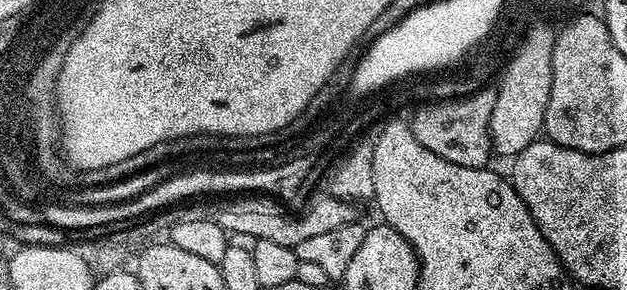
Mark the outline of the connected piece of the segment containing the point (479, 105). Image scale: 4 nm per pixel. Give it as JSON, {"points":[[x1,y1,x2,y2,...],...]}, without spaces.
{"points":[[485,86,468,96,421,103,410,119,414,138,418,138,430,154,438,154,438,158,446,158,446,162,471,168,485,167,489,163,488,155,494,152,490,138,490,114,494,114,495,101,495,87]]}

